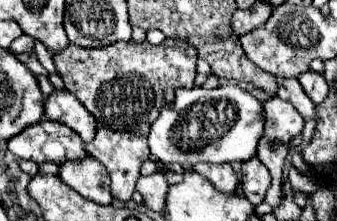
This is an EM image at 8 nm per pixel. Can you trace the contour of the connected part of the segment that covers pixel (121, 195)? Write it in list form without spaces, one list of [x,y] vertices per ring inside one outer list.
[[[97,127],[97,133],[93,137],[91,143],[85,145],[85,151],[89,157],[95,157],[99,163],[103,163],[109,171],[111,177],[111,193],[115,199],[119,201],[131,201],[131,195],[135,191],[135,183],[141,177],[139,169],[143,165],[143,161],[149,159],[149,147],[147,147],[147,139],[143,135],[131,133],[131,131],[111,131],[111,129],[103,129]]]

